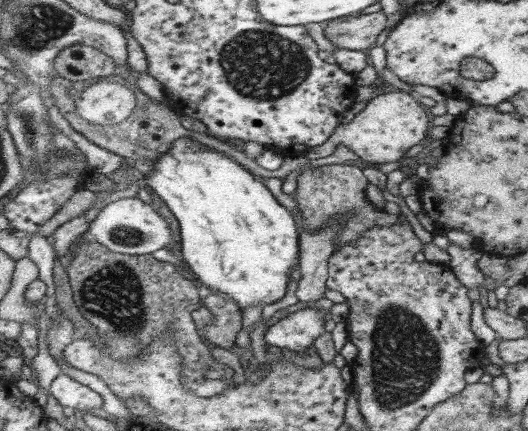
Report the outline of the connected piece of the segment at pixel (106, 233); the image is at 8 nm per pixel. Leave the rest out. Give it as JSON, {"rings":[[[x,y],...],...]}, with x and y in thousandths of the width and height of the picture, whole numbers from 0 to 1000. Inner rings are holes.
{"rings":[[[263,457],[233,459],[206,471],[174,515],[170,541],[180,557],[210,580],[246,592],[290,589],[305,575],[322,575],[331,566],[328,529],[316,506],[309,506],[290,483],[290,471],[278,473]]]}

